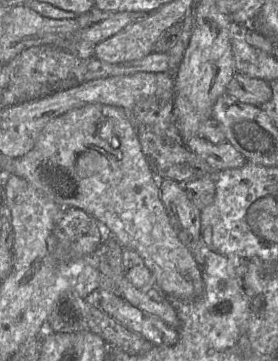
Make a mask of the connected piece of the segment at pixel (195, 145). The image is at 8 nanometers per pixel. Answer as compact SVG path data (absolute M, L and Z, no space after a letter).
M198 135L184 141L184 145L201 157L214 171L241 168L247 163L246 157L227 141L213 144Z

